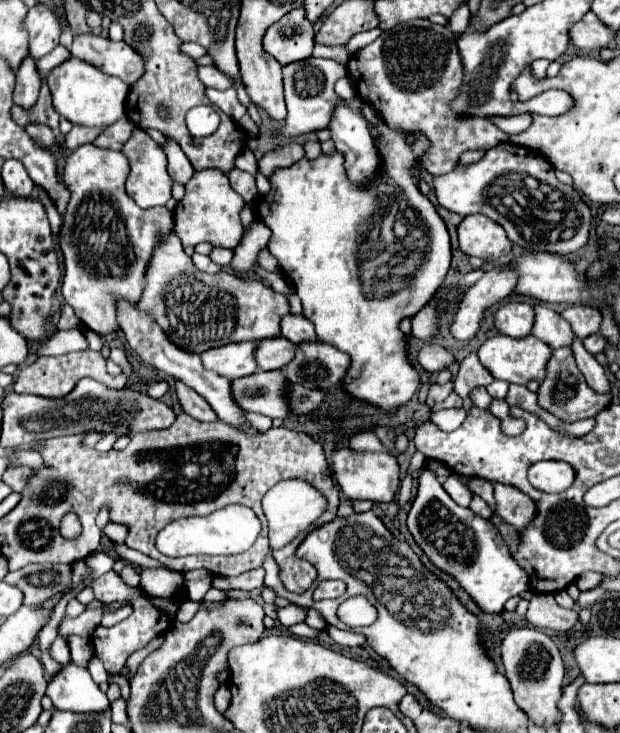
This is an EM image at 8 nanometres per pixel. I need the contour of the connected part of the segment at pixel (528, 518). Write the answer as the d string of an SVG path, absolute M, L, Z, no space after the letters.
M494 483L494 499L498 505L496 513L518 531L524 531L536 517L536 503L516 487Z

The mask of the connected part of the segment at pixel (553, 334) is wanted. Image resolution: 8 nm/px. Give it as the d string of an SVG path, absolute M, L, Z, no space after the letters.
M544 303L534 305L534 327L532 335L540 341L546 341L552 349L566 347L572 341L572 329L568 321L554 309L550 309Z

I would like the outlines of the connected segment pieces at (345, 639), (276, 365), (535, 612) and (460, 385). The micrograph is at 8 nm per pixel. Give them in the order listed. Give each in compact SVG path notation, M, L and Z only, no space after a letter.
M326 627L326 631L328 631L328 635L330 635L340 647L358 647L358 645L364 643L362 635L352 633L352 631L340 631L340 629L336 629L336 627Z
M270 337L256 341L256 351L254 359L262 371L272 371L272 369L282 369L288 361L292 361L296 351L296 345L290 343L284 337Z
M534 593L526 619L532 625L542 625L552 631L570 631L578 621L578 613L560 607L552 593Z
M470 353L466 359L460 361L460 371L458 371L458 377L454 381L454 391L462 397L463 407L466 412L473 407L471 399L468 399L470 395L470 389L474 387L486 387L494 381L494 377L490 375L490 371L480 363L478 355L476 353Z

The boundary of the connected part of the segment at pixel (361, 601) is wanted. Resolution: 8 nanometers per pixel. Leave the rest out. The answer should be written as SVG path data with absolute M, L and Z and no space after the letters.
M354 595L350 599L346 599L340 609L338 609L338 617L348 625L348 627L368 627L373 624L378 615L377 610L362 595Z

